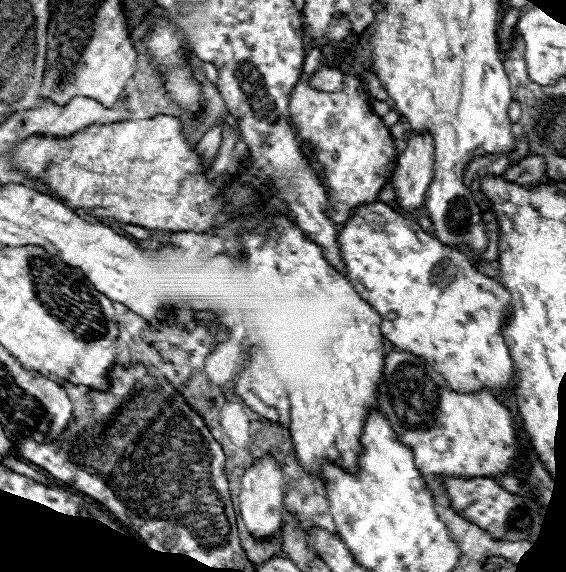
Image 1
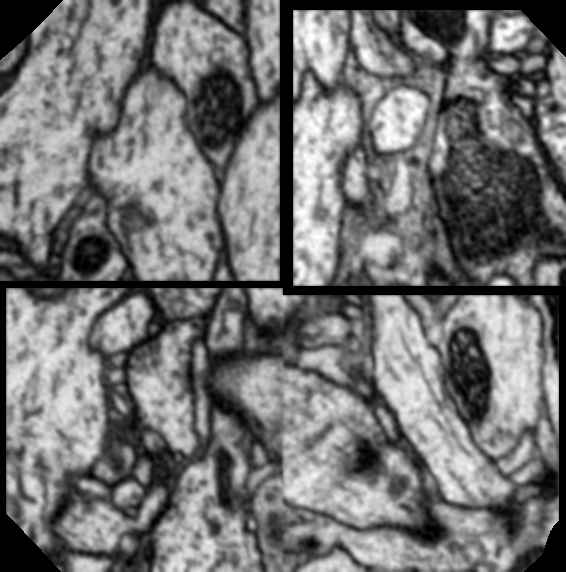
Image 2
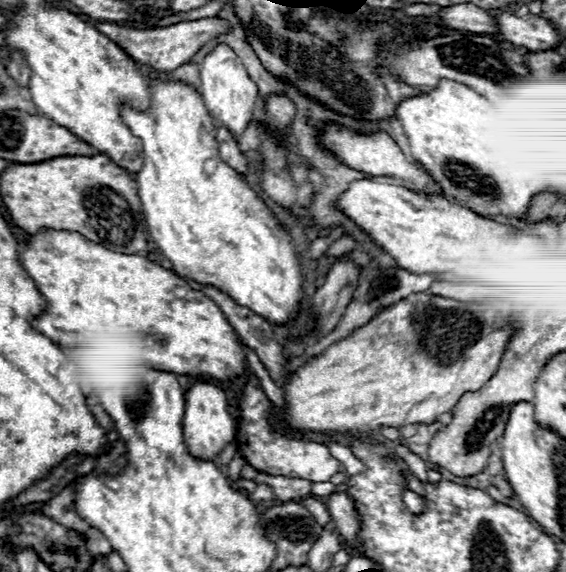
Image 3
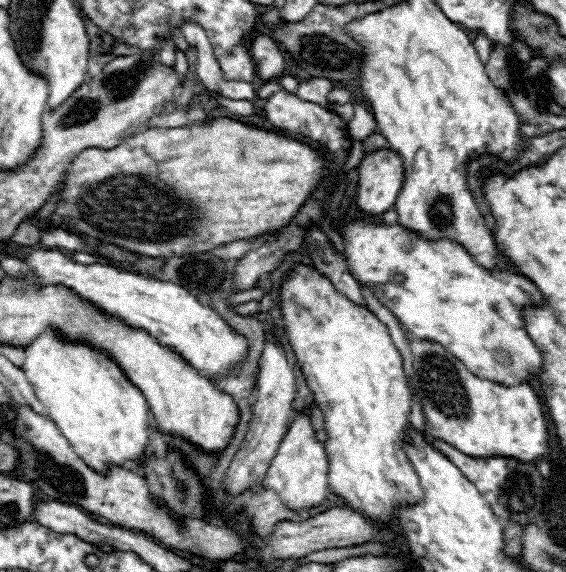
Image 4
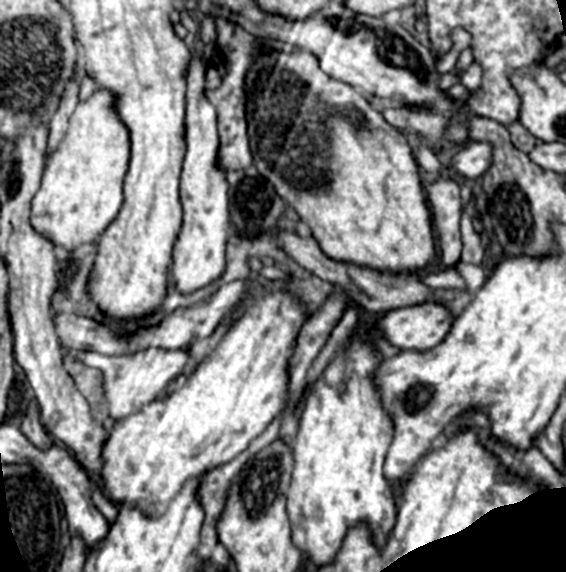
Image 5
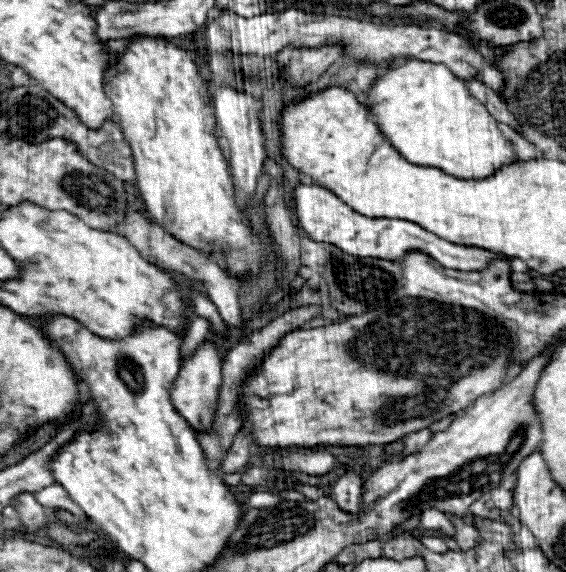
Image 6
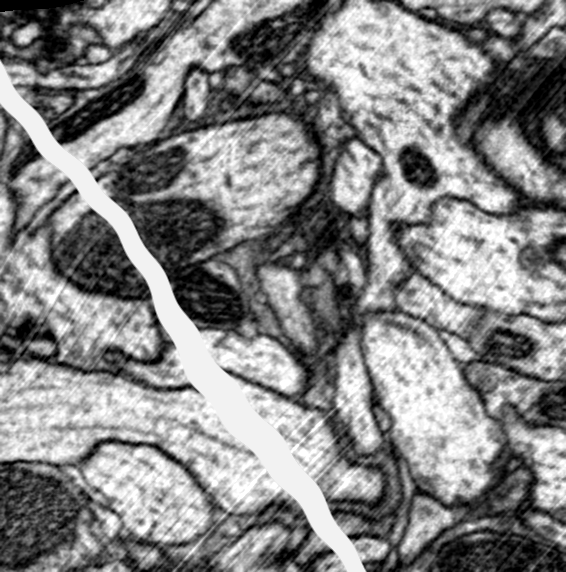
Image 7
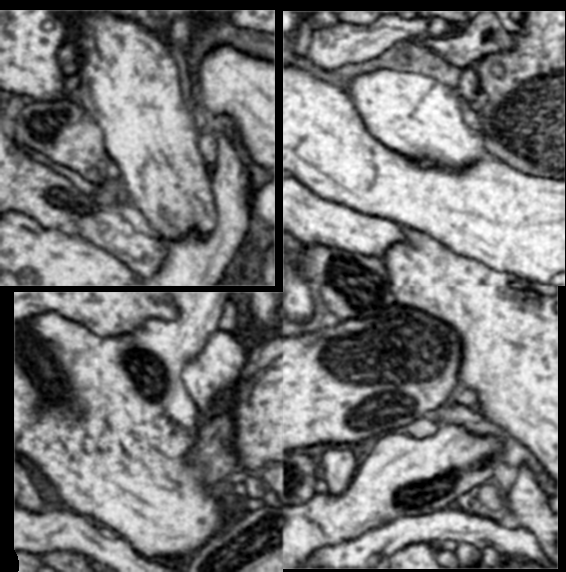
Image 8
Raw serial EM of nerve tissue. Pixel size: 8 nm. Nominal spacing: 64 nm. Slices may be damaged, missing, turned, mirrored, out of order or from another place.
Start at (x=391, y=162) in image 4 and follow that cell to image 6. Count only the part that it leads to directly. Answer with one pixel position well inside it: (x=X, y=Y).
(x=194, y=396)

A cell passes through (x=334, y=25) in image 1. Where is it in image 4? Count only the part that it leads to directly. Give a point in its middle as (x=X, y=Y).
(x=298, y=2)

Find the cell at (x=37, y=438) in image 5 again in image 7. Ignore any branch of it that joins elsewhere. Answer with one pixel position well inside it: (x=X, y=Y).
(x=363, y=549)

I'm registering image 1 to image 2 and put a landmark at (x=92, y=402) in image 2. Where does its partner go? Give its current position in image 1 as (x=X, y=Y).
(x=404, y=92)

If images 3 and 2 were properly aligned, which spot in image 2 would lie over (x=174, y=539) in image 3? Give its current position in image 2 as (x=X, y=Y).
(x=33, y=369)

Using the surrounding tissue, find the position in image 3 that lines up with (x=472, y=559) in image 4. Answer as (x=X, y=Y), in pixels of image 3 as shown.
(x=53, y=57)

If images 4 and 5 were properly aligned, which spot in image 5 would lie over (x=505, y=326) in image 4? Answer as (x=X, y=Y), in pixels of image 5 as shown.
(x=344, y=504)

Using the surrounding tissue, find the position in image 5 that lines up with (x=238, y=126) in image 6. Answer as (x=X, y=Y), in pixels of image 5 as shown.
(x=147, y=379)

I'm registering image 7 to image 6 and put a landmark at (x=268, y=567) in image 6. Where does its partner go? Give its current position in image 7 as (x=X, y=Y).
(x=262, y=1)

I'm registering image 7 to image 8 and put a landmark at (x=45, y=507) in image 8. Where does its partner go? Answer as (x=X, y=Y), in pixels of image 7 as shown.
(x=490, y=23)

